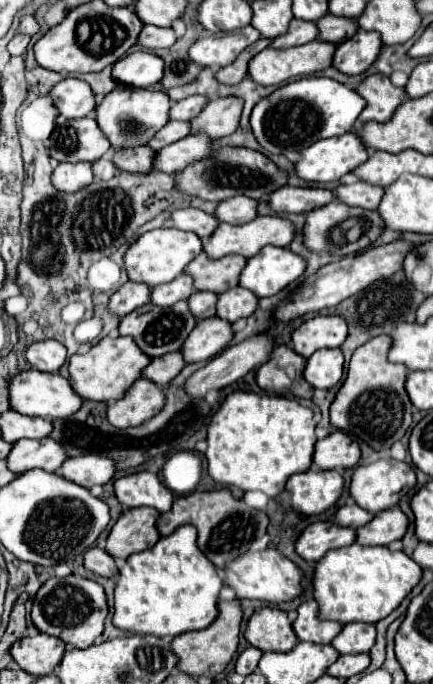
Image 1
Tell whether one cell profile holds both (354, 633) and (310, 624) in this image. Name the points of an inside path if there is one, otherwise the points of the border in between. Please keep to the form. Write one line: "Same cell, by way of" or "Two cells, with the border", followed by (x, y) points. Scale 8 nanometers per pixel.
Two cells, with the border (331, 645), (331, 643), (334, 641), (334, 638), (337, 638), (338, 634), (341, 634), (343, 625)

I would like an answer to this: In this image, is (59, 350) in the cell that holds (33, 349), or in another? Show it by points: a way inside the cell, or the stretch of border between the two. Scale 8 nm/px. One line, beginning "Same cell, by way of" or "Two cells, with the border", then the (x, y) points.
Same cell, by way of (46, 349)

